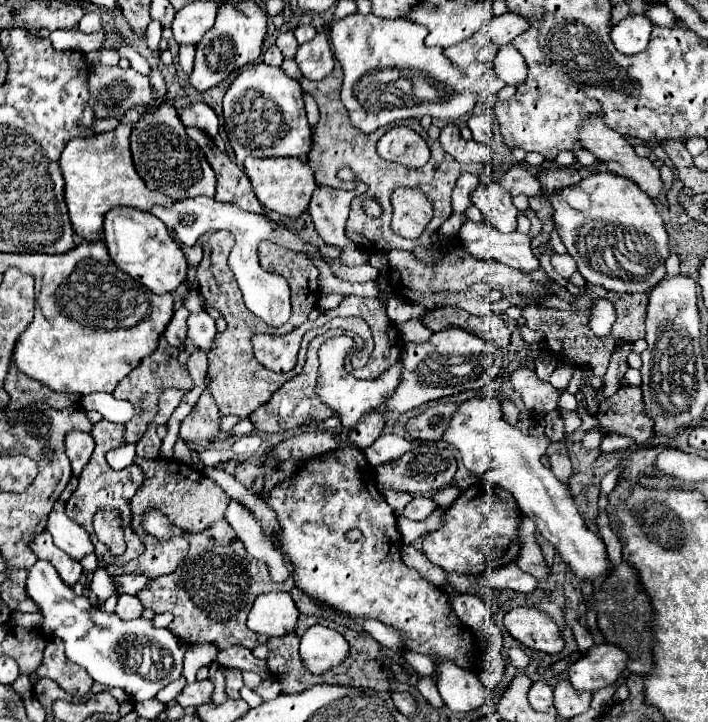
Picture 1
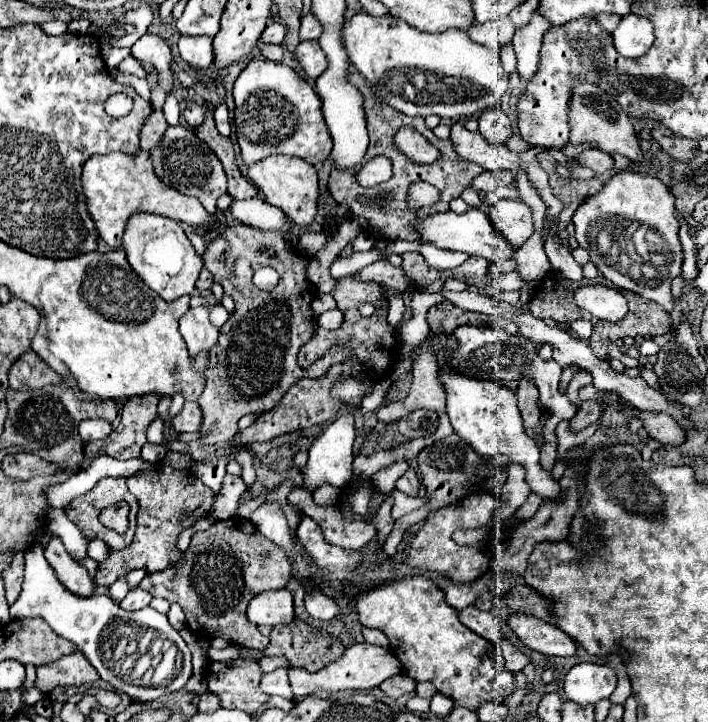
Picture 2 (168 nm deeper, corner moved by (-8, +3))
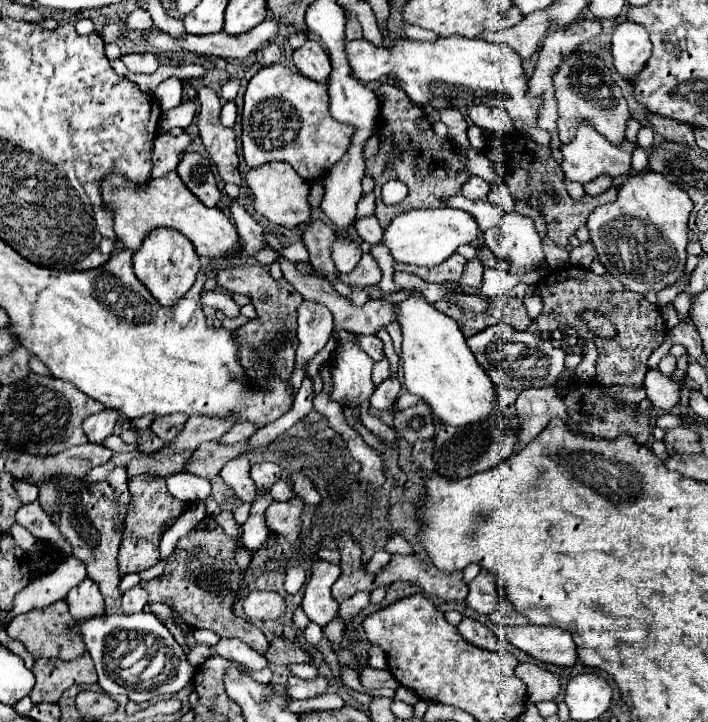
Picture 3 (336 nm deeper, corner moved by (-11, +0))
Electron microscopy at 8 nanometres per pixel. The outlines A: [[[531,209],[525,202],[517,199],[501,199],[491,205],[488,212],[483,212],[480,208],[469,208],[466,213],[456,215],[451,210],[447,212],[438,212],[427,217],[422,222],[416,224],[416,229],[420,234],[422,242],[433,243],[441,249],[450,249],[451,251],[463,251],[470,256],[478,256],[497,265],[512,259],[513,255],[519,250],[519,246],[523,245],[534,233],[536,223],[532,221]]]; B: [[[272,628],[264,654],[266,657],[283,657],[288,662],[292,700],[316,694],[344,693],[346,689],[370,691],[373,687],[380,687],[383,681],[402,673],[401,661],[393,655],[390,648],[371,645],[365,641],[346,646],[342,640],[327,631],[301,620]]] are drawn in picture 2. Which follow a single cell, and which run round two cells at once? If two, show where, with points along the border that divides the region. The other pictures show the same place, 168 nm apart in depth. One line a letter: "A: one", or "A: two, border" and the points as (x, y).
A: two, border (487, 213), (490, 222), (511, 243), (518, 246)
B: two, border (346, 646), (335, 660), (314, 672), (300, 667), (288, 668)

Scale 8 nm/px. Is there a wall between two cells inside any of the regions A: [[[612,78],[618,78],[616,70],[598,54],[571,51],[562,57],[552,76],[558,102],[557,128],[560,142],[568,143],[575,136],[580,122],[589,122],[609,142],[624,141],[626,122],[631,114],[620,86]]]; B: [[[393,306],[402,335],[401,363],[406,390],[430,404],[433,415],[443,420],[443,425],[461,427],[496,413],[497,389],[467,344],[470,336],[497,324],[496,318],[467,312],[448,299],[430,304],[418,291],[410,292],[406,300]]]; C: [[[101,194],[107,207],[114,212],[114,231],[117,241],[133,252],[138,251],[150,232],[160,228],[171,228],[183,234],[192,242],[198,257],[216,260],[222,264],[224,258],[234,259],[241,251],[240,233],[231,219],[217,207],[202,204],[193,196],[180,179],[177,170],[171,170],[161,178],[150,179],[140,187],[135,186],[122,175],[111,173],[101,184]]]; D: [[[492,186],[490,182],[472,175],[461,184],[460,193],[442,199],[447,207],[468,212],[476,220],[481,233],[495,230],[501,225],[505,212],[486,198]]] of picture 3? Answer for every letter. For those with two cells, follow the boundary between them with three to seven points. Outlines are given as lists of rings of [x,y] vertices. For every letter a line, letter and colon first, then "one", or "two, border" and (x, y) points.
A: one
B: two, border (432, 304), (456, 322), (466, 339)
C: one
D: two, border (458, 193), (469, 199), (485, 197)

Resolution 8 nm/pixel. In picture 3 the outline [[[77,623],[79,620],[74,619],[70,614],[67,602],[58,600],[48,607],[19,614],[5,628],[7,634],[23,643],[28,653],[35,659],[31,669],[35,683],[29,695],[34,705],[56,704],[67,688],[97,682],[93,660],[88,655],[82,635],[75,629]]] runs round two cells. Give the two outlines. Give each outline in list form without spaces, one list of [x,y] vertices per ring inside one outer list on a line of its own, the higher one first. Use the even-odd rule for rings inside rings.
[[[58,600],[48,607],[19,614],[9,622],[5,630],[10,637],[23,643],[35,660],[46,658],[70,661],[87,651],[82,635],[75,629],[77,623],[79,620],[70,614],[67,602]]]
[[[88,651],[70,661],[40,658],[31,669],[35,683],[30,691],[34,705],[56,704],[67,688],[81,684],[95,684],[97,673]]]

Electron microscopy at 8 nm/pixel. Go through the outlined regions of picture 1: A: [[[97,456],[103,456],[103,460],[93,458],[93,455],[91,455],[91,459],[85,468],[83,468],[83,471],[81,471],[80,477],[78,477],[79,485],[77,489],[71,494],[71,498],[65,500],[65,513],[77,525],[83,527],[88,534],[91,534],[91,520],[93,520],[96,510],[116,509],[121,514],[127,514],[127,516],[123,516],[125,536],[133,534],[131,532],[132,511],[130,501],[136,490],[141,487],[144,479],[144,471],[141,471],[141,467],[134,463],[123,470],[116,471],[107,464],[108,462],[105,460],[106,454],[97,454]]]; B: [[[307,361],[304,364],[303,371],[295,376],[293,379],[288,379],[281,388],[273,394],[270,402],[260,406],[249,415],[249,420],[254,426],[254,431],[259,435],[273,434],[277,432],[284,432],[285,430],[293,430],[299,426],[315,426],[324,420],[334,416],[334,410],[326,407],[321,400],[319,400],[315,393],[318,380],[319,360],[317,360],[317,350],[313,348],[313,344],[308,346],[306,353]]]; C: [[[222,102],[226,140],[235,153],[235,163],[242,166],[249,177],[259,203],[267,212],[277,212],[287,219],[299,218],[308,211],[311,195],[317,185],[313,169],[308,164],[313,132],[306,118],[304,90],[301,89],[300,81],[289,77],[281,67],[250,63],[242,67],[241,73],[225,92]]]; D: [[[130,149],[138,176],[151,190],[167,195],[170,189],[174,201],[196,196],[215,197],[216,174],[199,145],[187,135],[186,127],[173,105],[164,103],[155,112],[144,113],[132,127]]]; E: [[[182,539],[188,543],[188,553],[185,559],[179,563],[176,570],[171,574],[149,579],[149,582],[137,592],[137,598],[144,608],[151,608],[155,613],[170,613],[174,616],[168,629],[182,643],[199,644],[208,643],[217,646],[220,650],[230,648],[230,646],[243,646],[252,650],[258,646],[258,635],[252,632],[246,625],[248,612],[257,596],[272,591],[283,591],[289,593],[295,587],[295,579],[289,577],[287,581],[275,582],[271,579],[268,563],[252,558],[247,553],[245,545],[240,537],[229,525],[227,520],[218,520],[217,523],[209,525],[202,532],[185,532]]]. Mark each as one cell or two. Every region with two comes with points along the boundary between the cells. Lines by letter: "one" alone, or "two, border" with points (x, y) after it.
A: one
B: one
C: two, border (307, 161), (292, 156), (257, 157), (249, 155), (242, 162), (242, 165)
D: one
E: one

